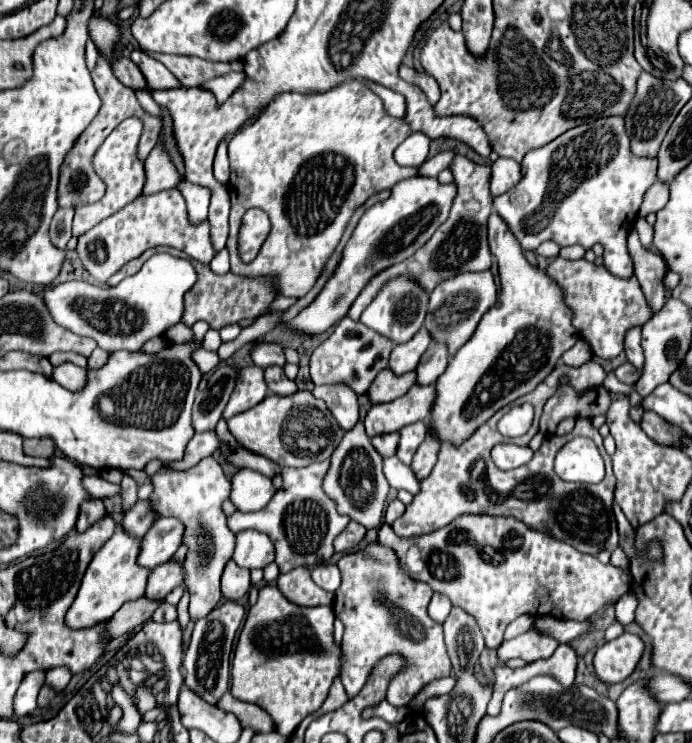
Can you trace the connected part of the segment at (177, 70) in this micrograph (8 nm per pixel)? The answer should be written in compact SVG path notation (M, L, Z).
M144 50L144 52L150 54L152 58L156 58L158 62L162 62L176 76L180 76L182 86L198 86L204 80L212 80L212 78L228 74L228 72L242 72L242 62L240 60L234 60L234 62L210 62L210 60L196 58L196 56L174 56L174 54L158 54L158 52L148 52L148 50Z

